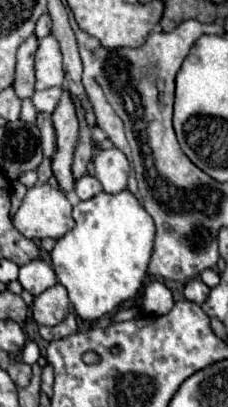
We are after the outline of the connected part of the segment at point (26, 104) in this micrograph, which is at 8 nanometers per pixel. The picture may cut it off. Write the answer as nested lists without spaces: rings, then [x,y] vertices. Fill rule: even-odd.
[[[23,99],[21,121],[25,121],[25,123],[35,123],[35,119],[37,119],[37,109],[31,105],[31,99]]]

